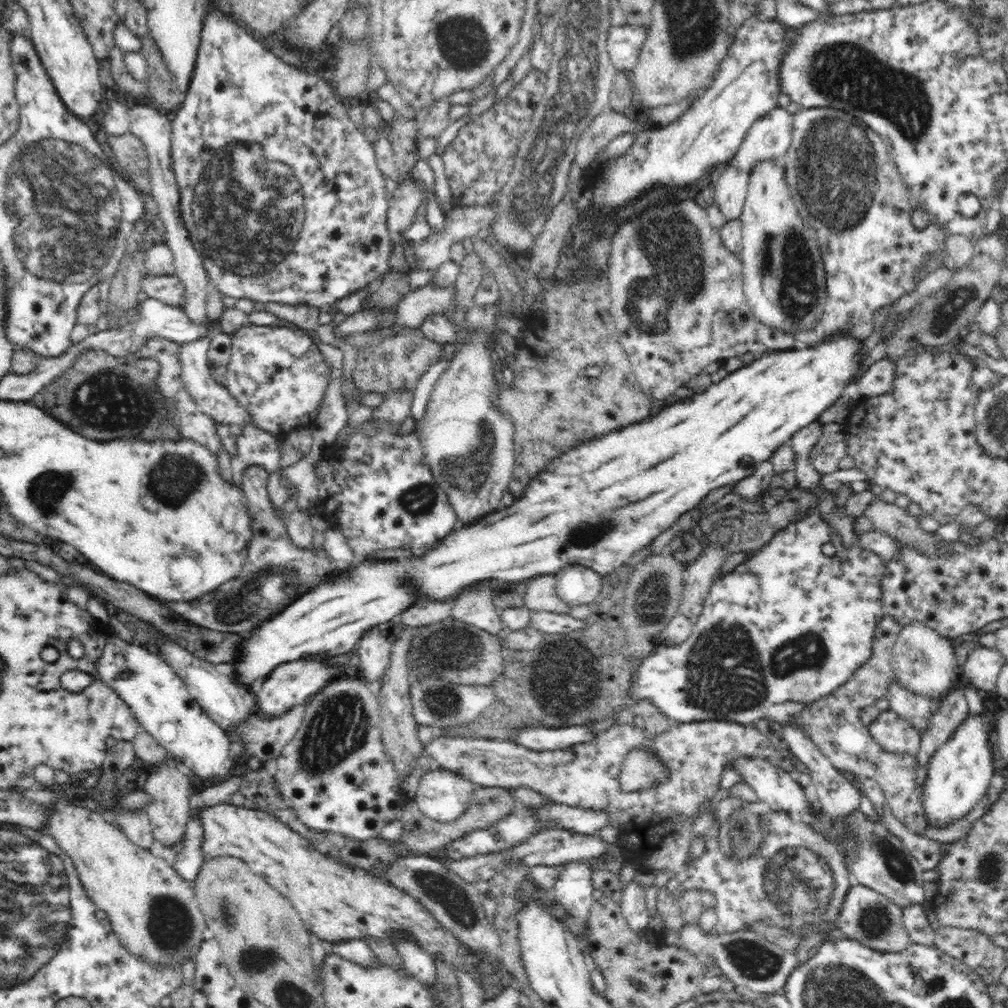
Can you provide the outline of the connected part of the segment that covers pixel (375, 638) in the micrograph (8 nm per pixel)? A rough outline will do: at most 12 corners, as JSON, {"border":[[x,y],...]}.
{"border":[[374,626],[360,642],[360,677],[379,682],[390,666],[390,642]]}

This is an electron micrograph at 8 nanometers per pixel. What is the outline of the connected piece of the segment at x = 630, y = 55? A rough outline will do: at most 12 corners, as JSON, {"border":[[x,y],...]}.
{"border":[[644,25],[612,26],[608,55],[621,71],[638,62]]}

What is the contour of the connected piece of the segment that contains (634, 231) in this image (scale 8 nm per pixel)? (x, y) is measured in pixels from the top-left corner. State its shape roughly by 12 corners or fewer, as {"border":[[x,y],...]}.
{"border":[[702,200],[611,238],[610,313],[665,400],[794,348],[758,322]]}

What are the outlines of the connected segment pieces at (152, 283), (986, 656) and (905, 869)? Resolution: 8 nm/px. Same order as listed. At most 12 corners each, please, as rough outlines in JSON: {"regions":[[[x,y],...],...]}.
{"regions":[[[175,274],[148,275],[141,290],[178,307],[183,284]],[[976,645],[962,672],[982,694],[994,694],[1006,662],[996,648]],[[859,808],[825,838],[860,885],[901,909],[929,904],[924,870]]]}

